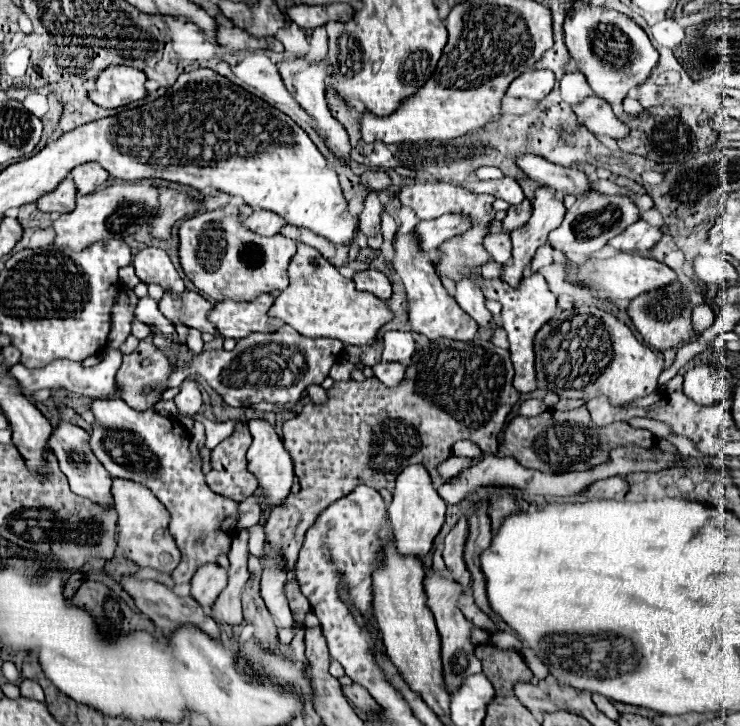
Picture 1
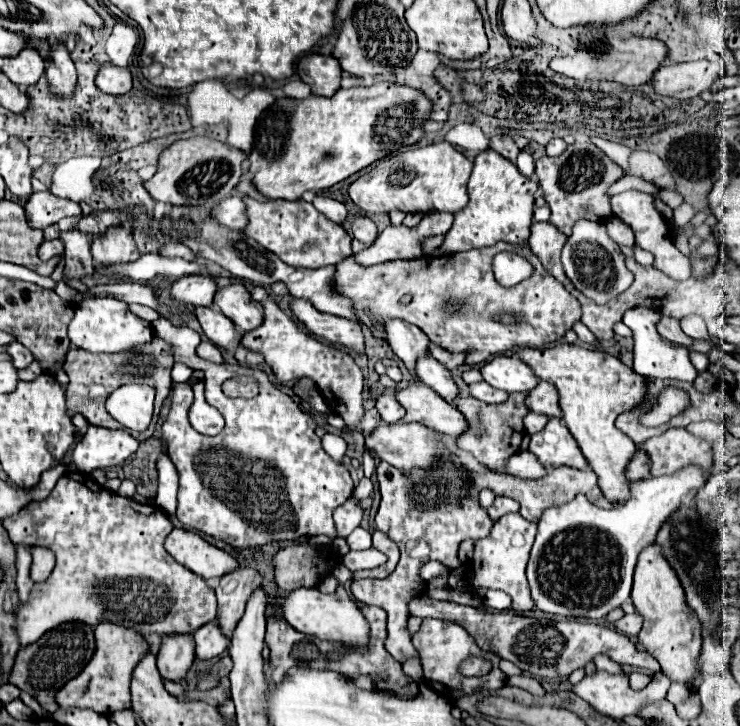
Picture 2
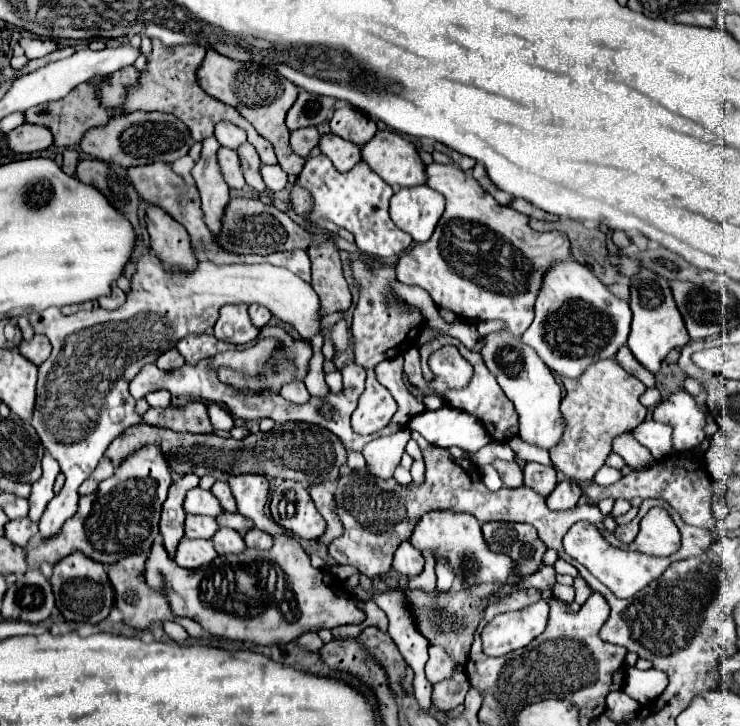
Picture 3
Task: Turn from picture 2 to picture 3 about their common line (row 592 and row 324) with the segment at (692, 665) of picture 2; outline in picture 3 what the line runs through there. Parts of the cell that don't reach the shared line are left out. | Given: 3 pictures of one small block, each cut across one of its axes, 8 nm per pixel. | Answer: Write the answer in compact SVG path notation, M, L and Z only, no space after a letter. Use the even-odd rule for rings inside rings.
M640 268L640 272L630 278L630 308L634 314L634 320L628 336L628 348L632 350L636 360L644 364L644 368L656 374L660 370L664 356L672 348L682 348L690 340L684 320L672 298L670 282L666 282L656 272L650 272L648 268Z

